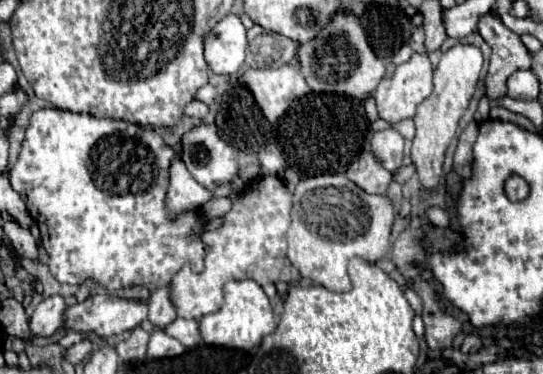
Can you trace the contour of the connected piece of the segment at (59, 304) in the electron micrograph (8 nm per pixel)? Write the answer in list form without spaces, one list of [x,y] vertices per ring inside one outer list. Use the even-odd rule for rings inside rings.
[[[51,295],[43,299],[31,319],[29,319],[29,329],[35,337],[51,337],[63,327],[63,309],[65,309],[65,299],[61,295]]]

